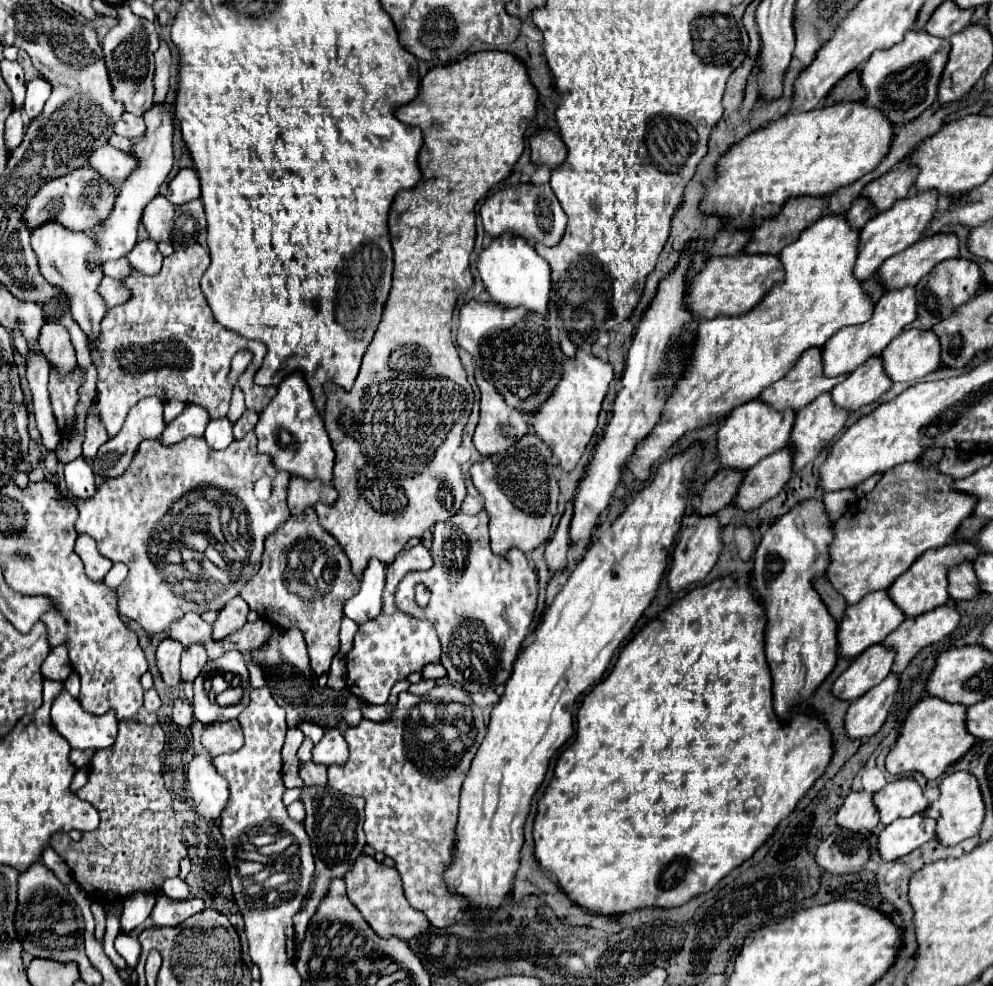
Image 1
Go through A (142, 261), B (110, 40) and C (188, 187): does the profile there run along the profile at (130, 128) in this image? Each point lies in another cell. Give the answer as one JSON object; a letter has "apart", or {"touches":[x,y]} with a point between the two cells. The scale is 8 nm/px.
{"A":"apart","B":{"touches":[134,113]},"C":"apart"}

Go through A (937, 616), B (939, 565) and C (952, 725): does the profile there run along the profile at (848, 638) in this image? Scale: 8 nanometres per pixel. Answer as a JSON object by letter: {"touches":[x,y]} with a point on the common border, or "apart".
{"A":{"touches":[893,630]},"B":{"touches":[895,603]},"C":"apart"}

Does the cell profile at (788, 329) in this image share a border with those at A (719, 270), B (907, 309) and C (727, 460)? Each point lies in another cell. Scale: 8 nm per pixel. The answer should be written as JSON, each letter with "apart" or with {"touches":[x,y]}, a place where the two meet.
{"A":{"touches":[761,300]},"B":{"touches":[850,325]},"C":{"touches":[740,405]}}

